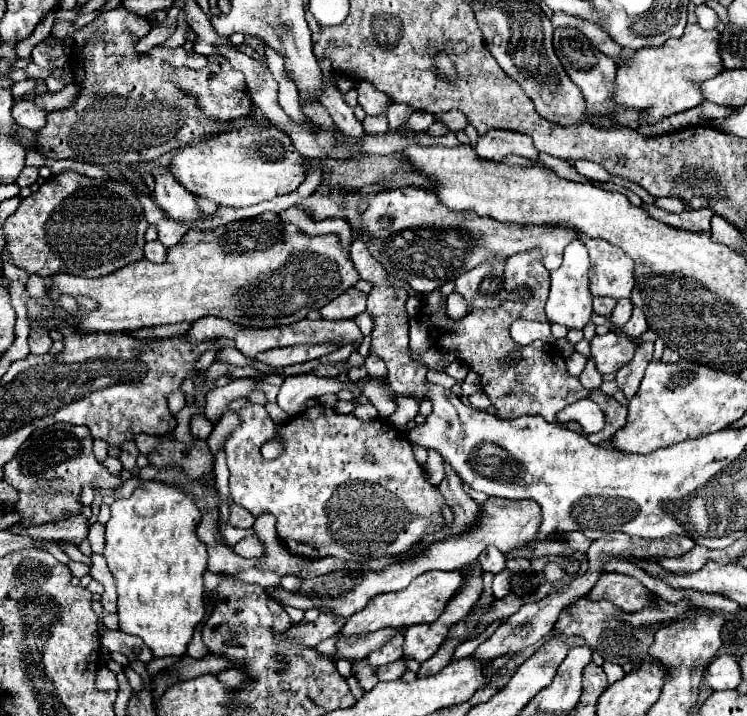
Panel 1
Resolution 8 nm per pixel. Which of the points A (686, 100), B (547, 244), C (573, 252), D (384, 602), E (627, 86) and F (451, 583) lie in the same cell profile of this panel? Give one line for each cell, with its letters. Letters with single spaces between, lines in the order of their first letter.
A E
B
C
D F

